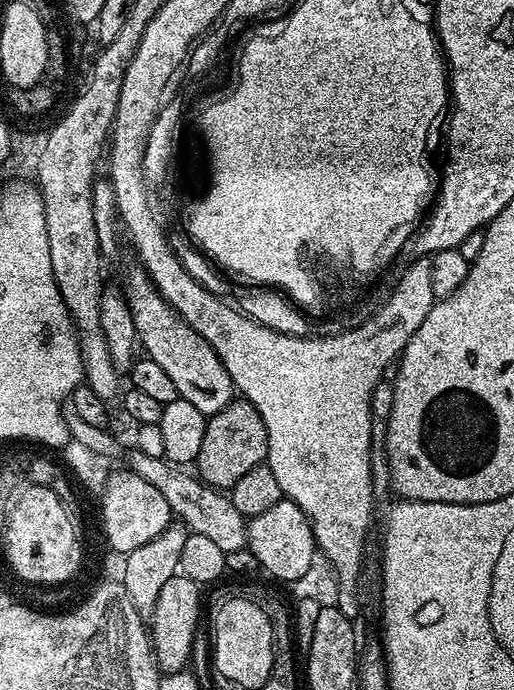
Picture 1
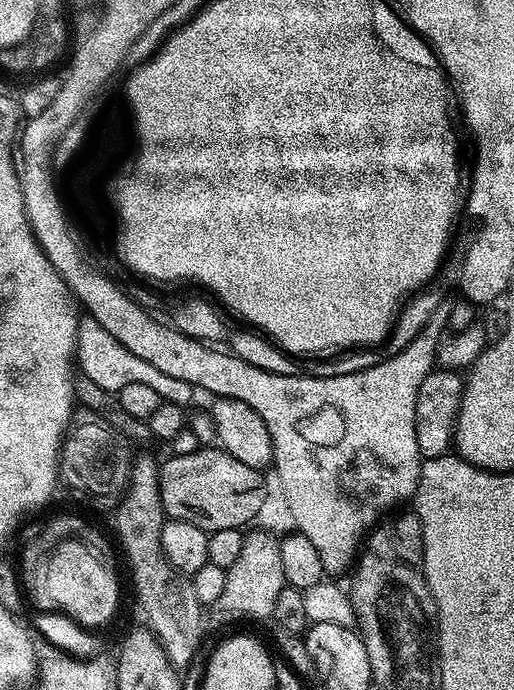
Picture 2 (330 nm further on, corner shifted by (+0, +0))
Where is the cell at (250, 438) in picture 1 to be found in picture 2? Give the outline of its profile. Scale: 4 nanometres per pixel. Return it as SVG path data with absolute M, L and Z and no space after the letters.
M202 446L194 454L169 455L168 461L160 464L160 493L165 513L173 520L185 520L198 526L203 532L213 533L231 528L243 529L257 519L265 494L265 477L261 469L238 462L219 446Z

